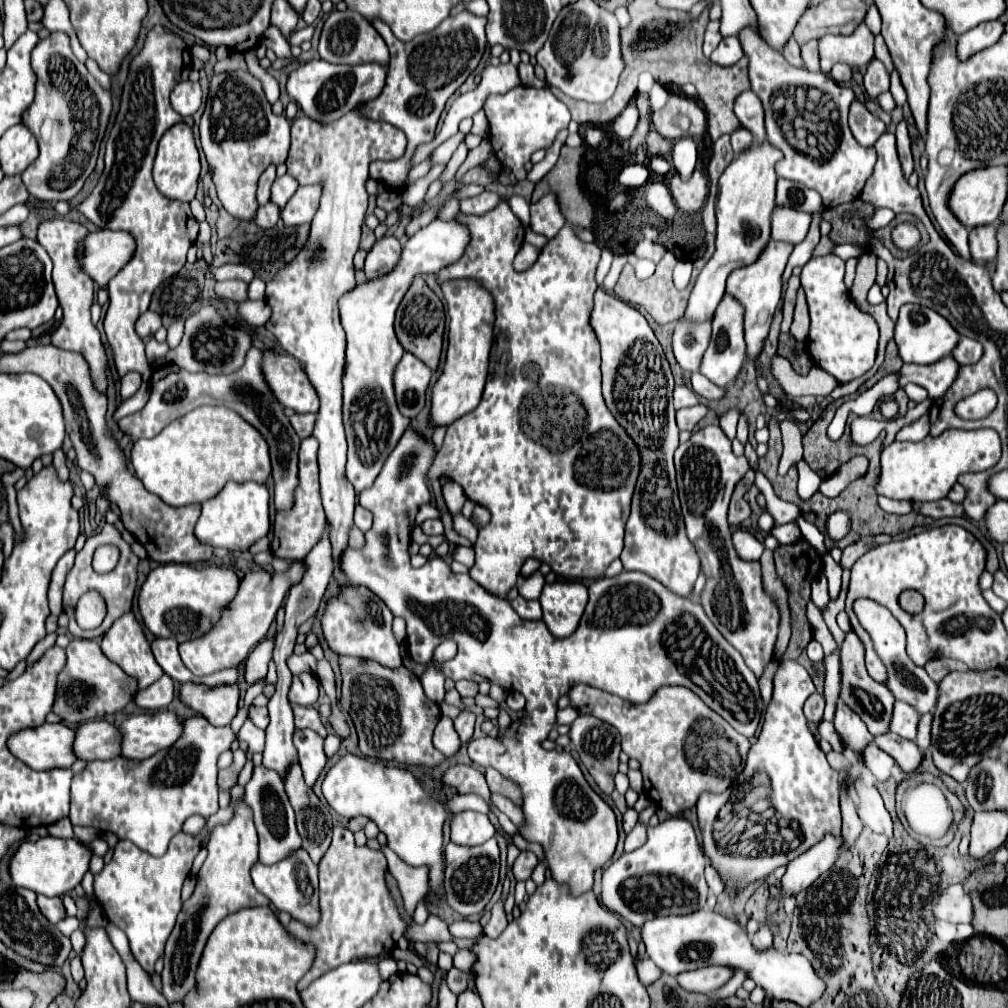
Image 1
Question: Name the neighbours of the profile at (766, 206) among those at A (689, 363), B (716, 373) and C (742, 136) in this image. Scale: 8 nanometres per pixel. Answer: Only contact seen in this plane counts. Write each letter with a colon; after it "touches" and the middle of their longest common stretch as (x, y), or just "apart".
A: touches (695, 323)
B: touches (716, 307)
C: touches (745, 148)

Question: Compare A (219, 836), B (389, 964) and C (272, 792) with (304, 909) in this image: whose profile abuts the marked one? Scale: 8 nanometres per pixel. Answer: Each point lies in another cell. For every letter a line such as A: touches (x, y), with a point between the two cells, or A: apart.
A: touches (254, 883)
B: apart
C: touches (278, 860)

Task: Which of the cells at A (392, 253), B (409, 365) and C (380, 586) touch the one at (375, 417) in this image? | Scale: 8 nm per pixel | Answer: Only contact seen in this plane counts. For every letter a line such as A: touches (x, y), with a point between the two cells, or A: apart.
A: touches (390, 271)
B: touches (394, 390)
C: touches (384, 462)

